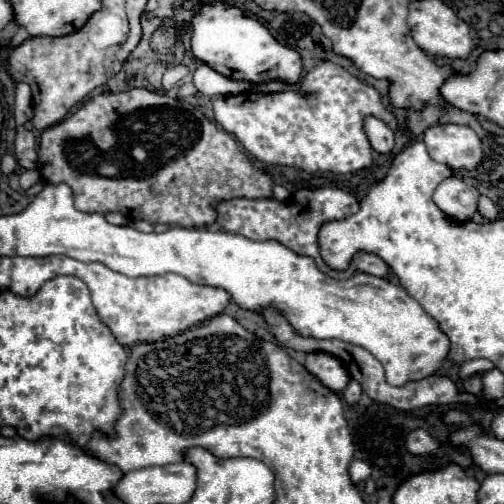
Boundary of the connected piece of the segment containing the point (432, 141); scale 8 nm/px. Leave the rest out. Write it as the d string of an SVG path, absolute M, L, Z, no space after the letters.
M436 124L436 126L430 126L424 132L424 144L426 144L430 156L436 162L448 164L450 168L472 170L482 162L482 142L480 142L478 134L468 126L460 126L460 124Z

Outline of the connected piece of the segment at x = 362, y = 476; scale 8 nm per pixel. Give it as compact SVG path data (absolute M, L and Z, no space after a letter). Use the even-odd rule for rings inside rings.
M354 460L354 462L350 464L350 468L348 468L348 474L350 474L350 480L352 480L354 484L358 484L360 480L364 482L364 480L370 476L370 466L368 466L366 462L362 462L362 460Z

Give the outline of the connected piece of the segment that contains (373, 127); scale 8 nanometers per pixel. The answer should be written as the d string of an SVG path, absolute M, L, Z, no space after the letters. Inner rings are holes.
M368 116L366 122L364 122L364 130L366 130L366 136L372 144L372 148L380 154L390 154L392 148L394 148L394 132L378 118L374 116Z

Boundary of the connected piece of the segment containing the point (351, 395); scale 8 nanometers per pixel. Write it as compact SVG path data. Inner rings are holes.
M350 380L348 382L348 388L344 388L342 392L342 398L348 402L348 404L356 404L360 400L360 394L362 394L362 388L356 380Z

